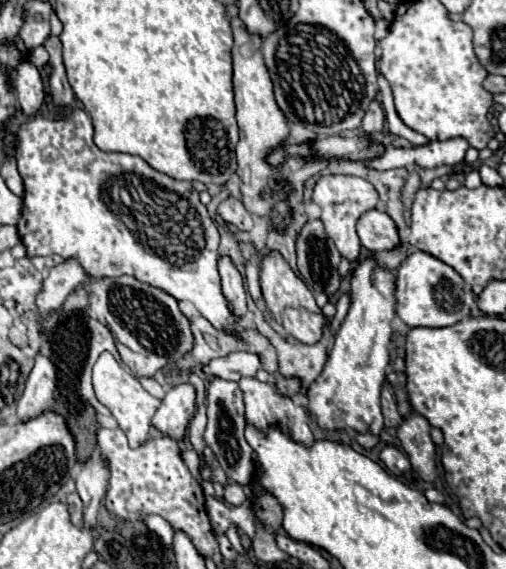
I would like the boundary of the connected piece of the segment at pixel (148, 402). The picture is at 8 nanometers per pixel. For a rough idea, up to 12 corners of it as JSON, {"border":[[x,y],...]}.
{"border":[[104,352],[94,366],[96,398],[132,448],[148,440],[160,400]]}

